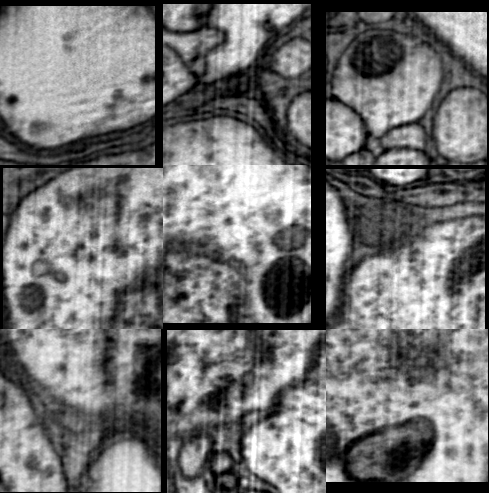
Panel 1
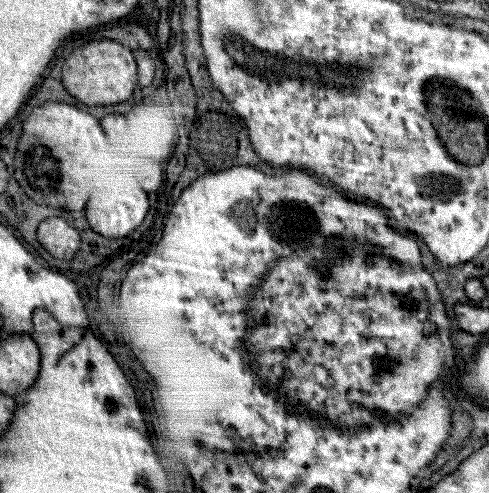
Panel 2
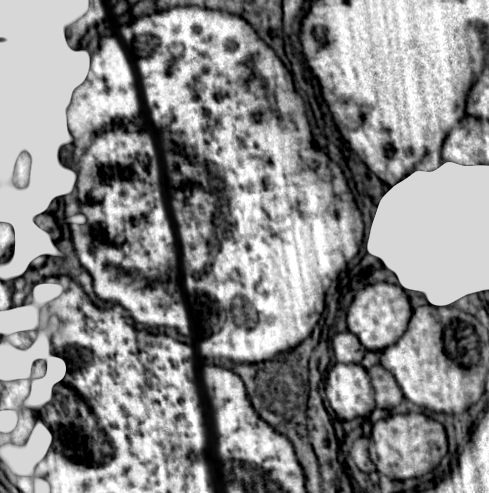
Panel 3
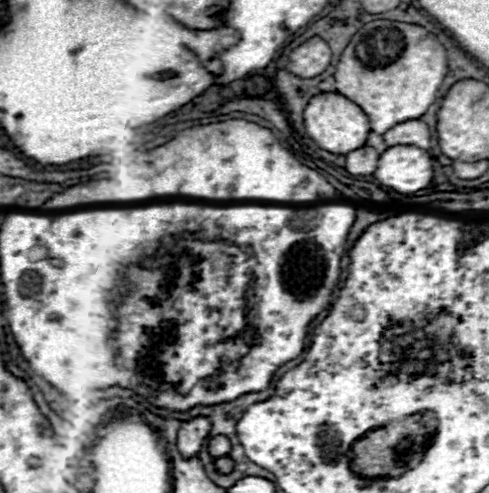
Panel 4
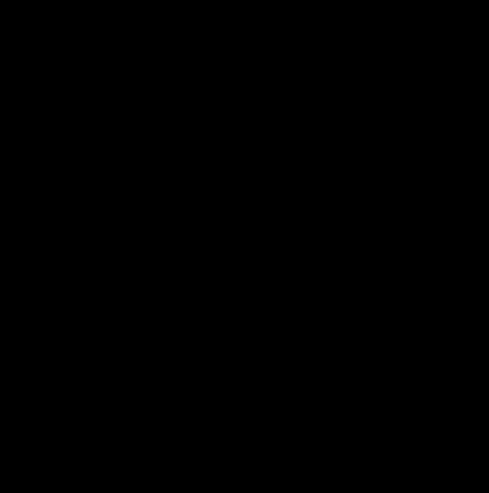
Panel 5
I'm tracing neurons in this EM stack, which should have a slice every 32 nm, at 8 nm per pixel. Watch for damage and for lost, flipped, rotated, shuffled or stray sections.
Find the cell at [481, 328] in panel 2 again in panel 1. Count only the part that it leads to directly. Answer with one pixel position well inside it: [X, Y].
[193, 455]

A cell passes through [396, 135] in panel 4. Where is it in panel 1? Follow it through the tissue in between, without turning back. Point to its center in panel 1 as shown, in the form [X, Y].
[415, 137]

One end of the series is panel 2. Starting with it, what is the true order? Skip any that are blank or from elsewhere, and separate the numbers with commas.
2, 3, 1, 4

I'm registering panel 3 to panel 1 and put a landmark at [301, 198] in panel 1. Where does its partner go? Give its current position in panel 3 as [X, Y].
[285, 313]

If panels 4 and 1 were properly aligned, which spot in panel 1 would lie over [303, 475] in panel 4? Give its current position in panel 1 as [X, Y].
[305, 487]

